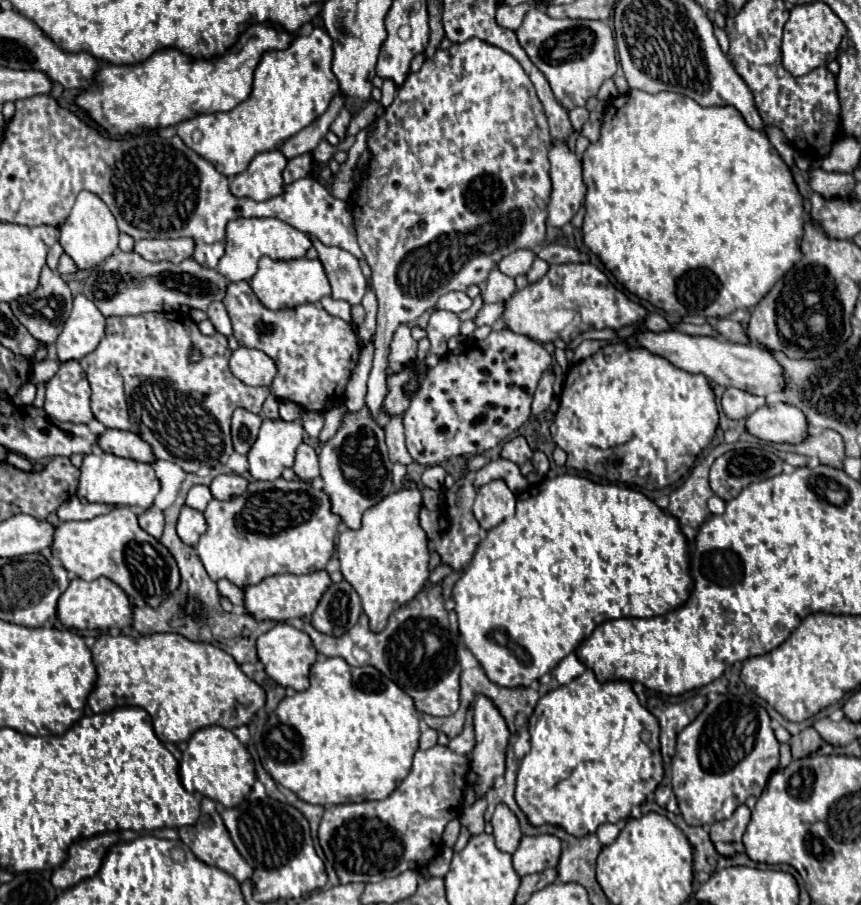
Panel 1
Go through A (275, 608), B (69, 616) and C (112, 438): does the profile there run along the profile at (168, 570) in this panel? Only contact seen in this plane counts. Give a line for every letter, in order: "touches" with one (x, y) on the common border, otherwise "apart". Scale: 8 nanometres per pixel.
A: apart
B: touches (109, 579)
C: apart

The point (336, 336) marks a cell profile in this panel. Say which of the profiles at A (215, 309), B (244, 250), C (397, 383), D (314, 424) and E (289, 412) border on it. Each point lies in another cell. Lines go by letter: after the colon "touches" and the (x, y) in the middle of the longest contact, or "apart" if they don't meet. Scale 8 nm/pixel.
A: touches (228, 316)
B: touches (239, 281)
C: apart
D: touches (313, 411)
E: touches (293, 403)

